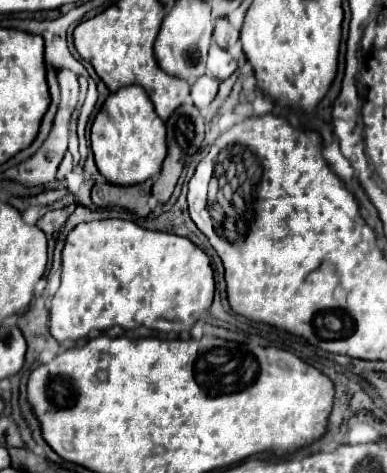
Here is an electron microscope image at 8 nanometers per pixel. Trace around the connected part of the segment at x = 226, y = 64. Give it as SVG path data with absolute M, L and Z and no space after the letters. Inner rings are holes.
M212 45L208 51L208 73L216 75L220 81L228 79L238 67L238 61L222 47Z

